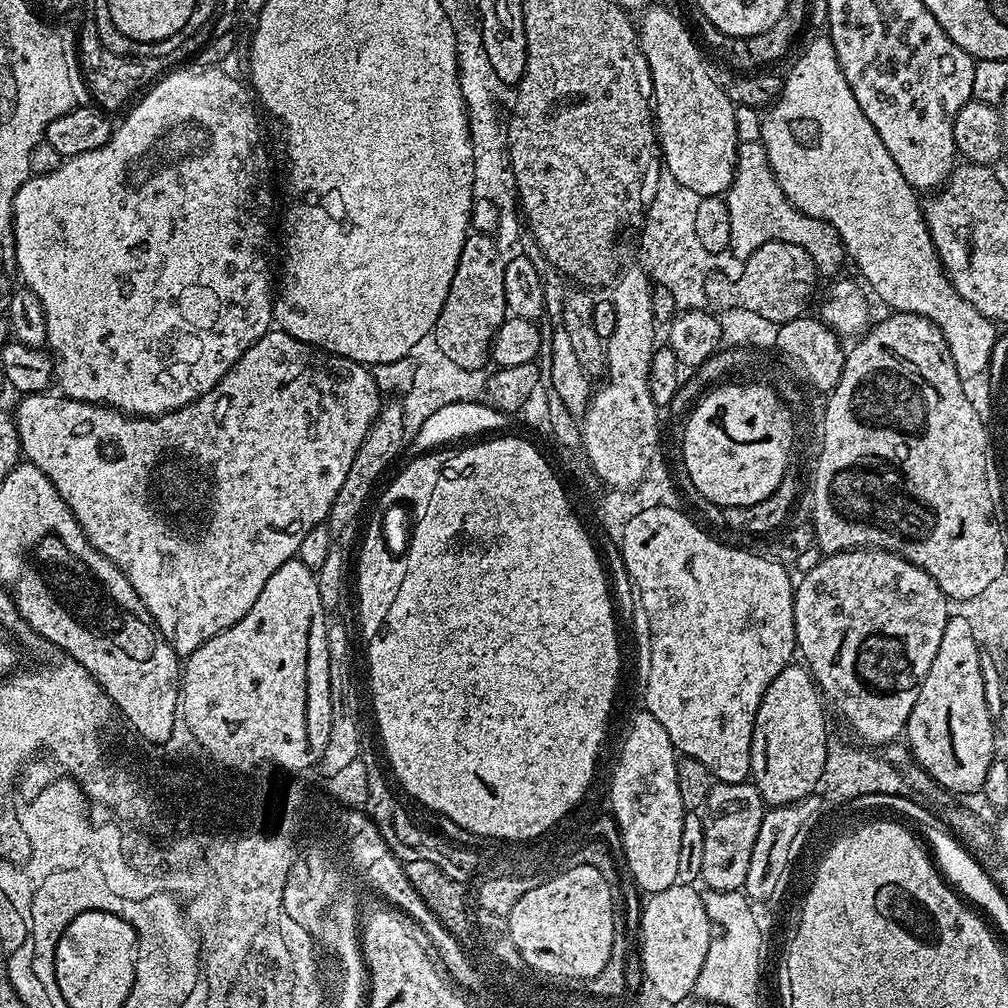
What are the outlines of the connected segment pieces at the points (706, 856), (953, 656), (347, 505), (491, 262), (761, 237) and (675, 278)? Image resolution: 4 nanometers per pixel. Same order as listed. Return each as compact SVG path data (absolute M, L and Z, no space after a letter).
M715 783L703 813L705 853L702 854L701 881L715 892L739 891L749 872L750 855L761 829L766 805L755 783Z
M957 614L949 615L946 630L942 630L938 654L930 666L930 674L926 674L922 682L918 702L914 702L914 710L910 710L908 719L906 743L916 763L953 794L979 793L994 761L994 717L987 710L981 655L981 645L970 623Z
M399 399L381 403L380 412L370 426L366 438L358 446L358 454L354 454L354 462L350 462L350 470L346 473L346 482L342 482L342 490L338 490L338 498L328 511L327 525L333 533L344 532L360 516L360 511L368 504L380 475L392 464L392 459L405 451L406 433L404 431L404 405Z
M473 231L466 238L466 242L462 246L462 254L458 258L458 266L454 270L454 278L450 282L450 290L446 294L446 302L442 306L442 310L436 319L436 327L434 329L434 339L438 342L438 350L442 350L442 354L446 358L450 358L450 362L462 366L466 370L474 370L475 372L481 371L485 366L484 363L489 363L490 353L492 351L492 339L496 336L496 331L504 325L505 319L508 316L508 307L506 306L506 286L504 285L504 265L506 258L498 250L495 239L491 235L488 236L484 232Z
M761 141L741 143L737 147L736 170L726 193L726 207L730 214L729 249L740 262L748 260L760 246L777 240L802 246L807 254L810 254L821 277L835 277L835 272L846 264L844 243L840 241L837 232L821 220L815 220L800 212L788 201L782 186L778 186L774 178L770 158Z
M652 206L645 211L645 224L640 240L643 267L653 283L657 287L662 286L670 294L679 309L705 308L707 300L704 284L708 272L706 268L696 268L696 256L700 256L702 251L694 232L695 214L692 210L674 210L668 214L666 209L660 207Z

